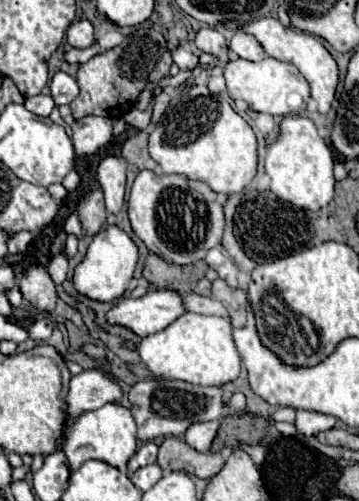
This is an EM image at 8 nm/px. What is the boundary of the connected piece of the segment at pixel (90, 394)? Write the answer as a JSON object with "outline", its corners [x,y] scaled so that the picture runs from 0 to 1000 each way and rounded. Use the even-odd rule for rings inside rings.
{"outline":[[[228,741],[223,749],[201,752],[195,780],[189,780],[189,848],[206,844],[234,820],[279,816],[295,804],[334,800],[340,780],[334,772],[290,752],[279,741]]]}

